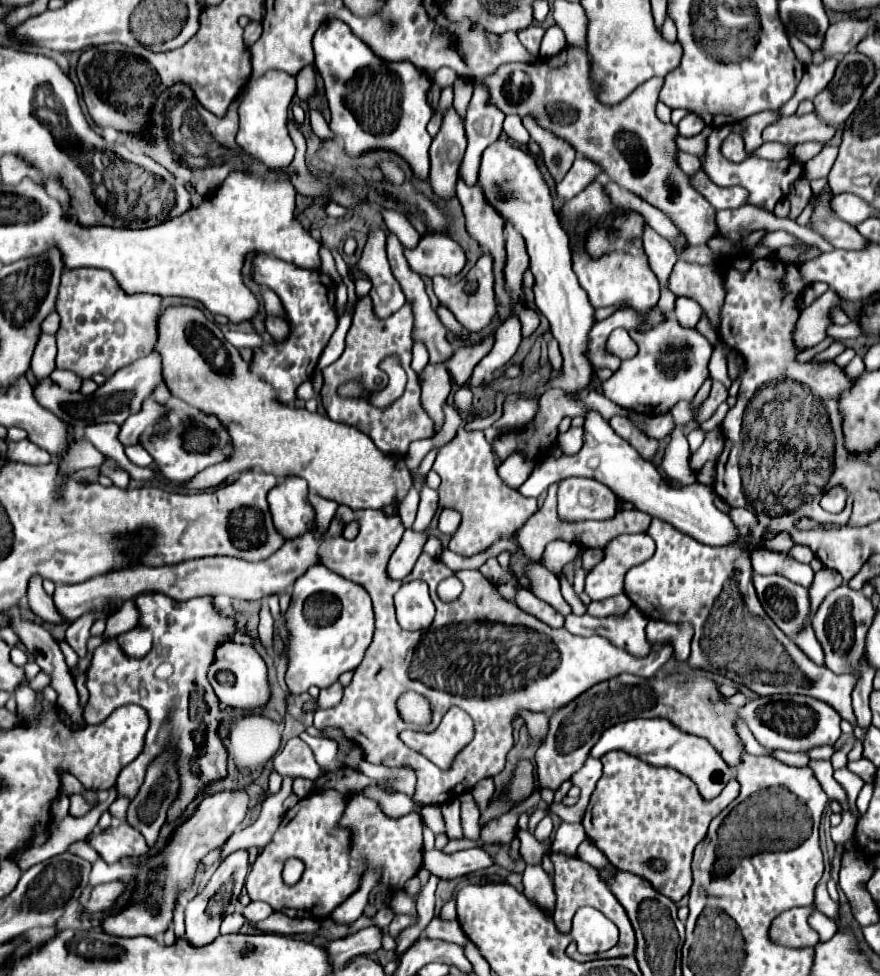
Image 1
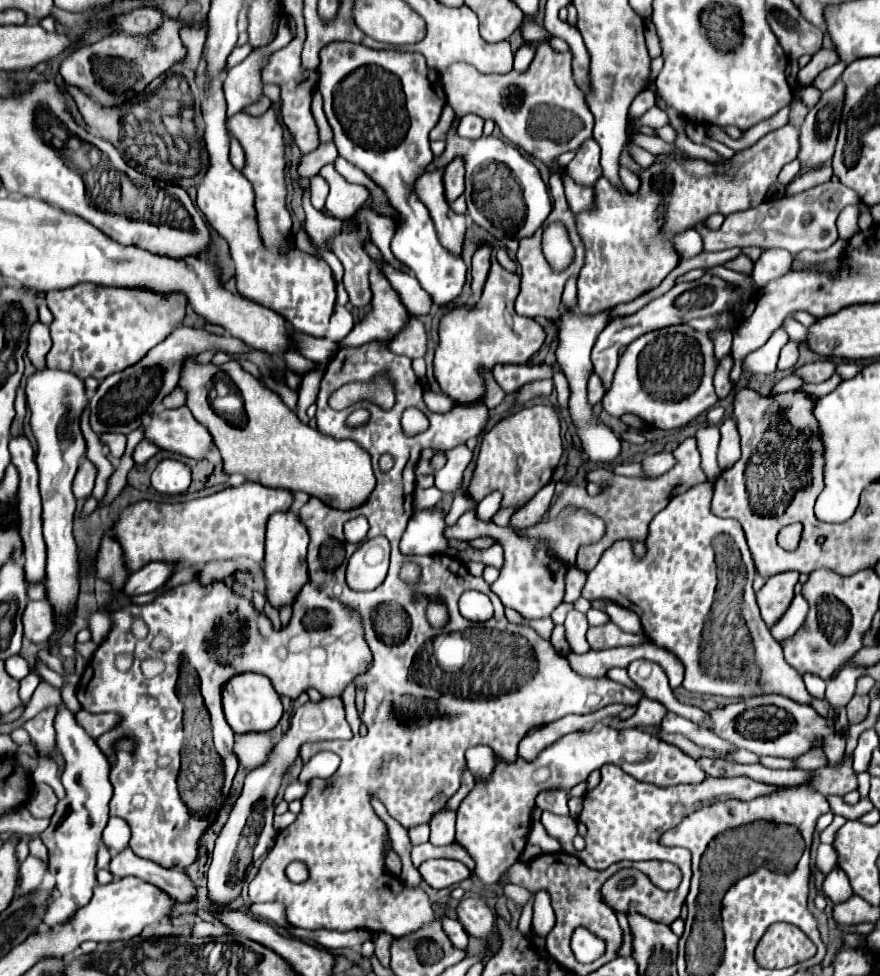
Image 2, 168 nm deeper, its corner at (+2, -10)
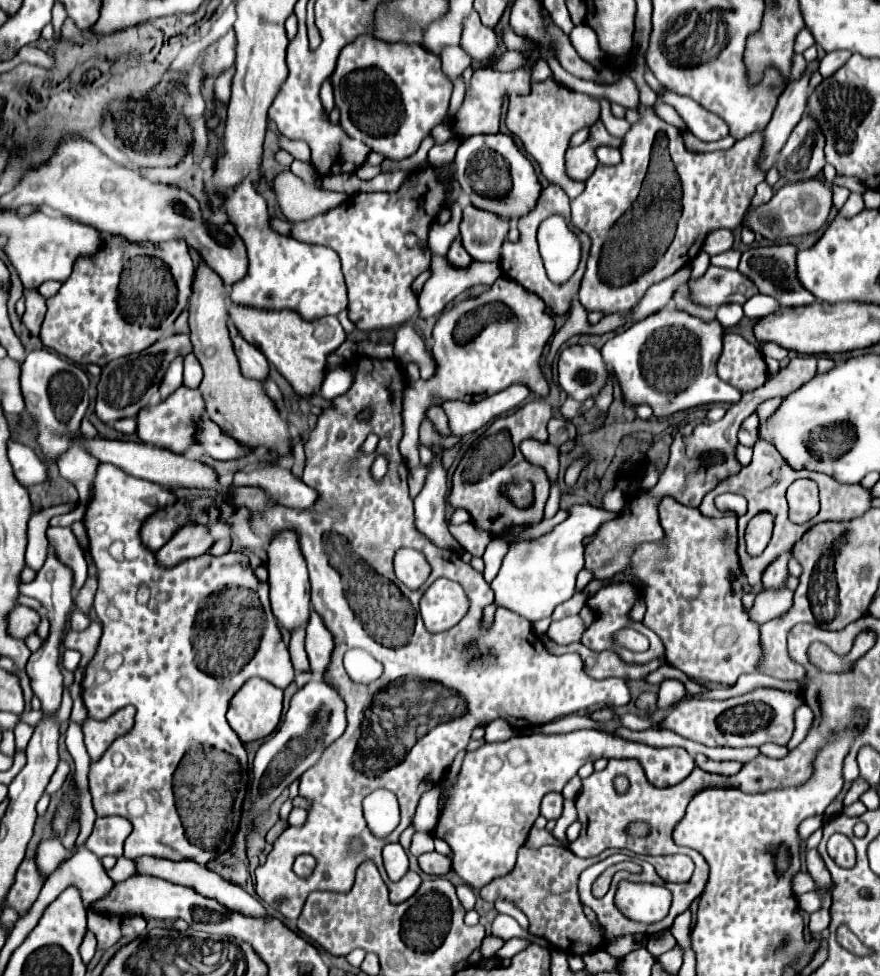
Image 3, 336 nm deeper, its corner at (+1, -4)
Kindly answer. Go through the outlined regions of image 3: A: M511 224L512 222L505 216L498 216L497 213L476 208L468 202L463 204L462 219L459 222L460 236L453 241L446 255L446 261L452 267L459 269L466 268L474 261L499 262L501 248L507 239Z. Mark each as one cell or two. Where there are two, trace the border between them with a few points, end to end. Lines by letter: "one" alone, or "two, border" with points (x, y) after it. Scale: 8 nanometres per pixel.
A: two, border (460, 237), (464, 250), (474, 260)

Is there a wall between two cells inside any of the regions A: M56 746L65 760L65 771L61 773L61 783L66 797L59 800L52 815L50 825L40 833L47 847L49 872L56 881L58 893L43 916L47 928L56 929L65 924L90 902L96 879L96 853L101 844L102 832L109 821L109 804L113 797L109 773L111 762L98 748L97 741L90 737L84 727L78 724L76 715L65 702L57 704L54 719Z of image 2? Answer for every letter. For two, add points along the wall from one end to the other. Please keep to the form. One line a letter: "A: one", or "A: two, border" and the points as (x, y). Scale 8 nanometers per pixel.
A: one

